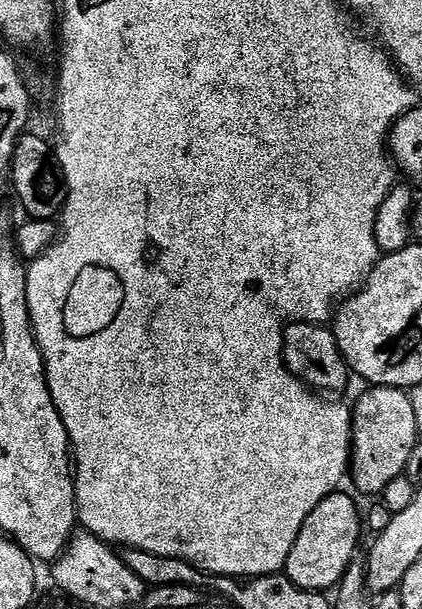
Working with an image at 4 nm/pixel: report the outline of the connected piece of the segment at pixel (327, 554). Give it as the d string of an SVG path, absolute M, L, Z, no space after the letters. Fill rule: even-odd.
M337 492L326 496L310 516L306 516L306 524L302 524L302 532L298 532L298 540L294 540L294 548L290 548L286 576L298 588L328 592L340 585L346 568L357 557L356 549L360 546L360 526L362 530L362 510L345 492Z

